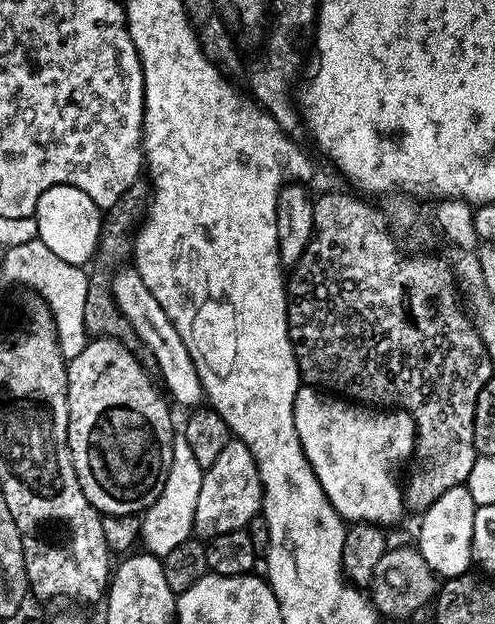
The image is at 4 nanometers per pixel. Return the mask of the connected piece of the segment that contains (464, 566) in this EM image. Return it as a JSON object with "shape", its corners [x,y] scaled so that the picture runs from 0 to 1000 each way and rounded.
{"shape":[[[939,777],[911,780],[911,787],[895,787],[863,821],[848,824],[851,849],[842,854],[838,877],[863,896],[885,926],[905,928],[949,917],[958,904],[954,886],[954,851],[960,840],[964,808],[952,787]]]}

